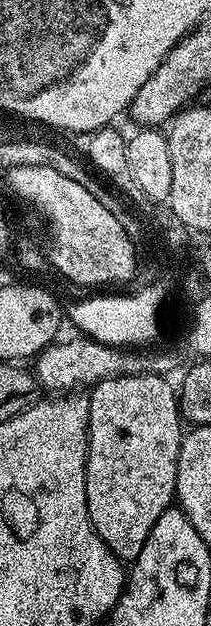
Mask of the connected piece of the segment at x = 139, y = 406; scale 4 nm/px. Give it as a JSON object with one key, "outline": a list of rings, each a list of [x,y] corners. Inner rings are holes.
{"outline":[[[126,373],[124,377],[109,377],[92,386],[89,398],[89,453],[85,457],[85,490],[87,491],[87,511],[99,539],[111,550],[113,556],[123,563],[136,561],[139,551],[143,551],[143,543],[147,543],[147,535],[151,535],[151,527],[155,527],[155,519],[163,515],[174,504],[177,496],[177,460],[183,436],[183,418],[179,408],[179,397],[169,386],[168,376],[159,373]]]}

